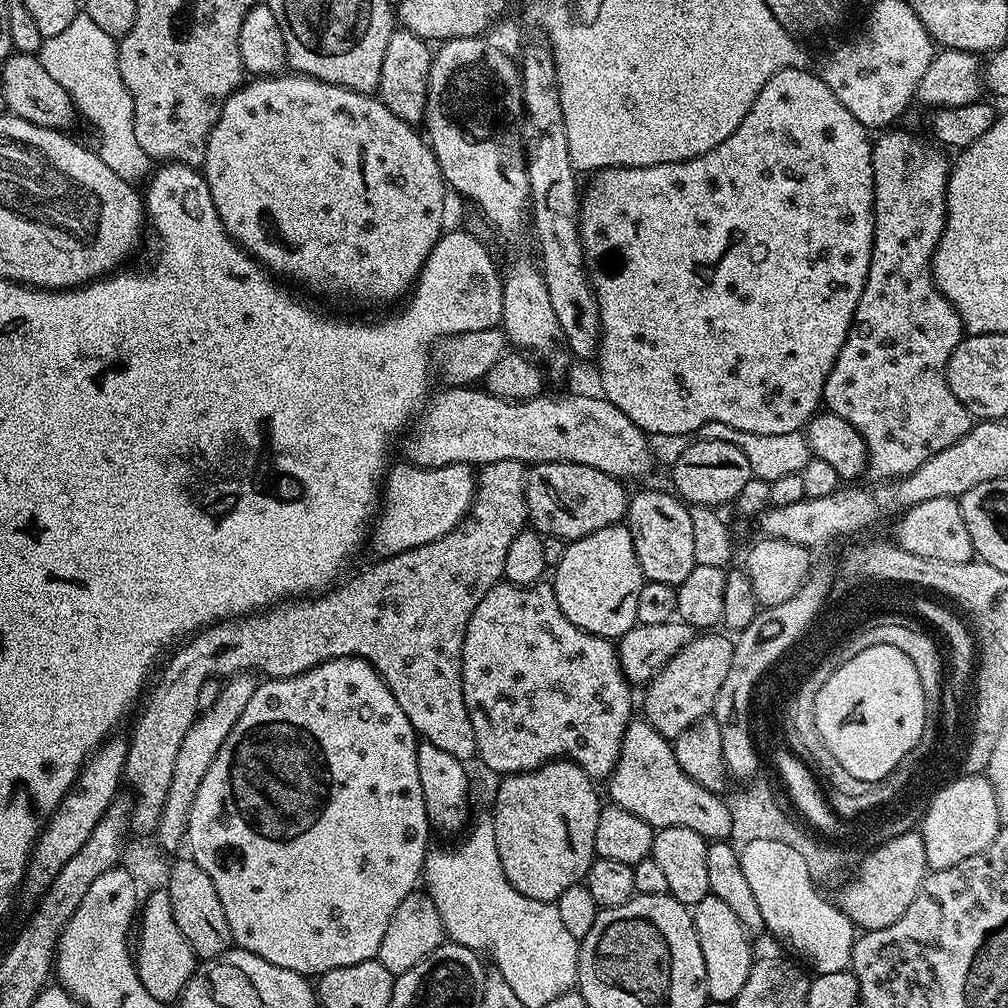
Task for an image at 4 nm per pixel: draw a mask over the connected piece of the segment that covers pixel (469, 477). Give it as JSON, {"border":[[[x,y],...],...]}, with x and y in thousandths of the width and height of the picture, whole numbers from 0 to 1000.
{"border":[[[393,459],[383,469],[383,479],[379,484],[379,499],[375,511],[367,524],[367,540],[374,553],[390,552],[415,542],[423,542],[427,538],[435,538],[446,526],[450,526],[458,518],[460,511],[466,506],[468,496],[472,493],[472,468],[466,460],[443,460],[434,464],[414,464],[408,459]]]}

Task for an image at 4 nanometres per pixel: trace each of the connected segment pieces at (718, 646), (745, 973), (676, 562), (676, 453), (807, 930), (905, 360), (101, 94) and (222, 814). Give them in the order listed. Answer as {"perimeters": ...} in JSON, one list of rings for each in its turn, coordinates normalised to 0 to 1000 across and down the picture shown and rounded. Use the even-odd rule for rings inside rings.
{"perimeters":[[[[690,629],[683,640],[675,645],[655,663],[647,675],[642,677],[639,687],[638,713],[653,724],[653,728],[670,732],[688,716],[703,709],[712,692],[712,684],[724,666],[727,636],[721,630]]],[[[703,887],[689,897],[688,912],[692,938],[696,938],[696,950],[700,954],[700,970],[698,977],[702,979],[702,991],[714,996],[725,997],[731,986],[740,978],[740,970],[744,970],[744,962],[748,955],[744,926],[732,915],[732,907],[716,895],[716,891]]],[[[666,487],[663,488],[627,488],[622,497],[621,519],[640,576],[672,581],[681,576],[691,560],[684,501]]],[[[702,419],[699,423],[694,423],[688,431],[682,429],[681,431],[646,433],[644,434],[644,444],[648,455],[654,461],[657,459],[659,462],[665,462],[684,445],[689,436],[692,438],[723,438],[726,441],[732,442],[741,457],[744,458],[747,471],[753,476],[763,478],[780,471],[793,469],[800,458],[806,454],[801,434],[795,428],[772,432],[744,431],[743,428],[729,427],[726,423],[716,419]]],[[[753,832],[752,835],[738,835],[733,846],[736,867],[740,867],[740,876],[752,894],[752,903],[756,903],[761,928],[779,937],[787,944],[787,949],[795,948],[790,950],[797,953],[807,965],[838,963],[845,955],[845,939],[851,922],[832,899],[823,897],[810,882],[813,881],[811,874],[804,869],[799,852],[792,844],[777,835]]],[[[877,129],[872,132],[873,136],[868,136],[865,139],[865,176],[867,177],[867,200],[865,201],[865,215],[867,216],[867,228],[869,229],[865,233],[865,255],[863,256],[863,268],[859,272],[859,280],[857,281],[857,287],[855,288],[855,296],[851,296],[851,304],[847,308],[845,313],[845,325],[841,328],[841,334],[839,339],[835,343],[835,347],[831,347],[831,355],[827,359],[827,363],[823,367],[823,371],[819,375],[817,380],[817,392],[815,394],[816,400],[819,402],[820,408],[826,409],[831,415],[839,415],[839,419],[843,419],[843,423],[847,423],[847,427],[851,427],[851,431],[855,431],[855,435],[859,440],[859,446],[861,447],[861,463],[859,465],[860,471],[866,472],[866,477],[878,478],[883,476],[890,476],[892,472],[902,472],[907,466],[911,466],[911,462],[915,462],[915,458],[919,458],[919,454],[927,454],[927,450],[931,450],[931,446],[938,446],[938,442],[946,442],[946,438],[950,438],[950,435],[954,435],[958,432],[966,420],[966,414],[958,407],[958,403],[954,403],[954,399],[950,399],[950,395],[946,395],[946,391],[942,387],[942,383],[938,379],[938,373],[937,371],[937,364],[940,361],[942,351],[946,351],[946,347],[950,343],[950,339],[957,332],[956,320],[953,319],[951,312],[946,308],[946,304],[941,298],[937,295],[929,286],[928,280],[925,279],[925,253],[929,250],[929,245],[933,239],[933,233],[937,227],[937,220],[938,218],[938,188],[940,188],[940,172],[942,170],[942,155],[939,150],[934,149],[928,142],[922,141],[920,143],[917,139],[912,139],[909,135],[904,135],[901,131],[885,131],[889,129]]],[[[77,14],[73,22],[69,22],[69,26],[62,30],[62,34],[54,34],[45,39],[38,59],[46,73],[50,73],[50,77],[54,77],[58,85],[62,85],[65,93],[69,93],[71,102],[81,112],[82,118],[84,115],[95,126],[95,135],[99,138],[97,150],[101,161],[105,161],[105,165],[109,165],[109,169],[113,169],[117,177],[128,181],[143,181],[149,175],[149,160],[141,145],[137,145],[137,137],[133,134],[133,101],[129,97],[129,89],[125,89],[125,81],[121,81],[117,73],[116,47],[116,37],[105,34],[105,30],[99,29],[88,16]]],[[[353,651],[331,653],[295,671],[279,675],[263,674],[261,677],[255,678],[252,692],[248,692],[244,704],[240,704],[240,712],[236,712],[236,716],[232,716],[232,724],[228,724],[224,736],[220,736],[220,744],[216,744],[216,748],[212,748],[212,756],[208,756],[208,764],[204,764],[204,772],[200,772],[200,780],[196,780],[196,788],[192,792],[192,800],[188,804],[185,826],[185,841],[190,844],[188,845],[189,852],[194,853],[196,859],[200,859],[200,863],[204,863],[204,867],[208,867],[208,875],[212,875],[212,883],[216,883],[216,891],[220,891],[220,903],[224,903],[224,915],[228,915],[228,927],[233,939],[243,940],[248,946],[256,946],[256,950],[264,950],[264,954],[272,954],[272,958],[280,958],[280,962],[292,962],[307,970],[316,970],[322,964],[335,962],[335,958],[351,958],[355,954],[363,954],[376,949],[379,931],[383,931],[383,919],[387,919],[387,911],[391,911],[391,903],[395,903],[399,891],[414,884],[419,873],[421,853],[427,844],[427,836],[425,837],[427,814],[423,808],[423,796],[419,792],[419,776],[415,776],[414,737],[414,728],[407,720],[407,712],[403,712],[403,708],[399,708],[399,700],[395,700],[395,692],[391,692],[388,685],[381,680],[381,674],[373,668],[371,661],[367,661],[362,655],[357,655]]]]}

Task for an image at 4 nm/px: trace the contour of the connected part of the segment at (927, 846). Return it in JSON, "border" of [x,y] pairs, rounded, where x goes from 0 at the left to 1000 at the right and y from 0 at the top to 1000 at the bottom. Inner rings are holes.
{"border":[[[979,769],[949,770],[940,774],[931,782],[925,805],[915,811],[915,816],[917,818],[912,818],[911,824],[917,832],[917,846],[924,864],[938,863],[938,859],[947,859],[949,855],[970,847],[970,843],[978,843],[994,820],[990,796]]]}

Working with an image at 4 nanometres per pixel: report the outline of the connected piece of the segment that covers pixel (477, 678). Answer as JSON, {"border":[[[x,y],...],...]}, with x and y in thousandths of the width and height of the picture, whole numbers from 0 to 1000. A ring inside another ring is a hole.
{"border":[[[497,577],[490,580],[480,590],[478,597],[470,601],[470,609],[466,609],[466,617],[462,621],[462,633],[458,637],[458,685],[462,704],[466,708],[466,716],[470,720],[472,733],[472,750],[488,766],[507,768],[509,766],[525,766],[544,758],[548,754],[561,752],[571,755],[582,770],[588,775],[599,776],[611,763],[611,757],[617,744],[617,732],[621,728],[621,720],[629,713],[627,706],[627,687],[622,672],[615,663],[615,653],[612,640],[602,631],[590,631],[565,617],[562,609],[554,601],[554,593],[550,589],[547,578],[518,580]]]}

